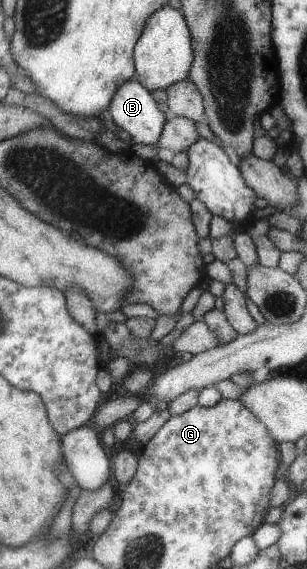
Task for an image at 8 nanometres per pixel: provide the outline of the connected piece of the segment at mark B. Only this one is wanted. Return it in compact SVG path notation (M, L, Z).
M135 76L117 87L115 94L112 96L112 101L107 107L106 115L112 119L116 127L129 135L131 145L137 143L141 143L141 145L155 144L160 138L160 134L163 133L164 123L167 121L167 118L159 111L157 103L153 101L152 94L141 87Z

